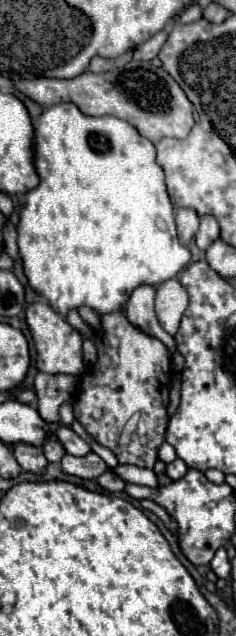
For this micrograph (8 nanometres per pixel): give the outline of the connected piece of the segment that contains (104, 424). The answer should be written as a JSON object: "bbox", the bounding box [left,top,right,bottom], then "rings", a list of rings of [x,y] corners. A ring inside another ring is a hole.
{"bbox":[74,311,172,469],"rings":[[[122,311],[102,315],[100,319],[102,333],[94,335],[100,365],[94,365],[94,377],[82,379],[82,389],[74,399],[74,417],[96,443],[108,447],[116,455],[118,463],[152,469],[168,427],[172,371],[168,349],[162,341],[132,327]],[[134,415],[138,415],[138,427],[132,433],[130,443],[120,445],[120,435]]]}

